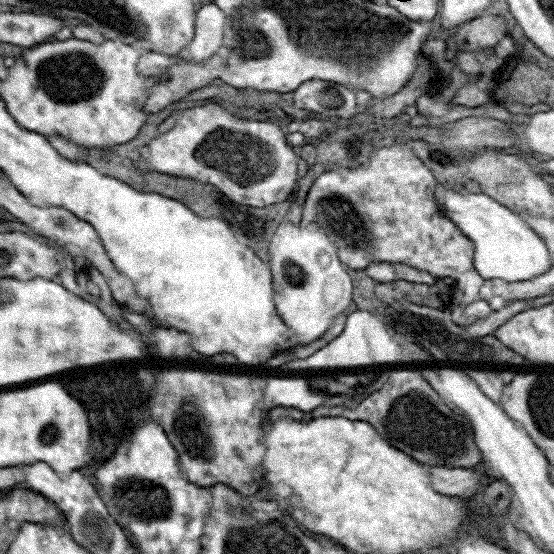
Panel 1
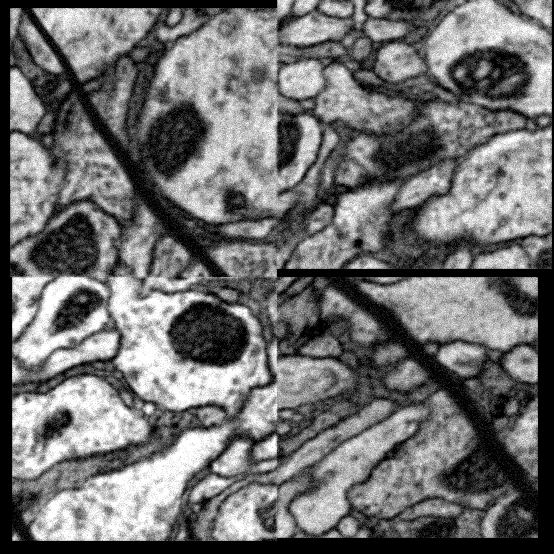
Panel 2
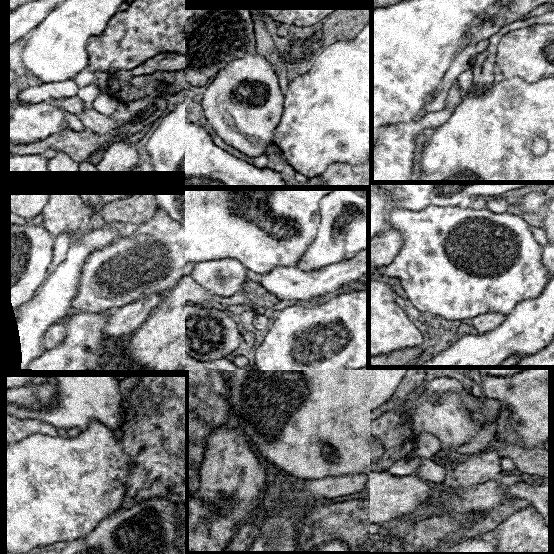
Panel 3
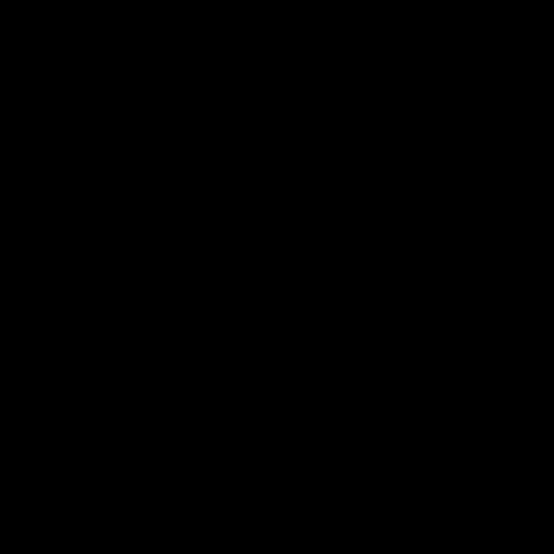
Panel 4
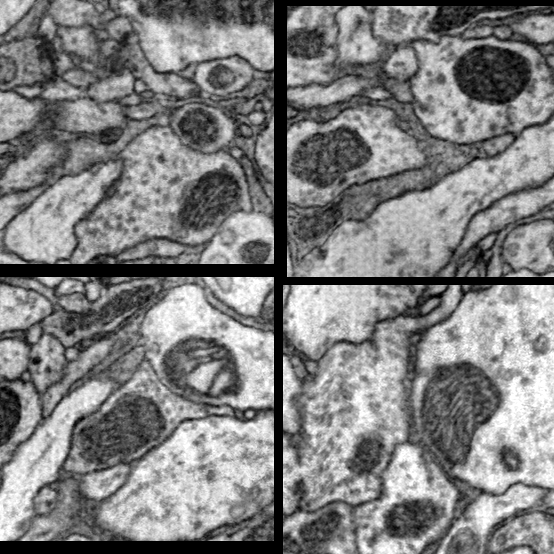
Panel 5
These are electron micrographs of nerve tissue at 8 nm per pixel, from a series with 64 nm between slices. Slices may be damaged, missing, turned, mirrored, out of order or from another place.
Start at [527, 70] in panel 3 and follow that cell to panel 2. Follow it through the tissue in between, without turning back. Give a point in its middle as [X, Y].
[258, 513]

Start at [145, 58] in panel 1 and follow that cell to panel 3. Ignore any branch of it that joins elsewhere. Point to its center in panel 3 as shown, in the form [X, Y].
[290, 283]

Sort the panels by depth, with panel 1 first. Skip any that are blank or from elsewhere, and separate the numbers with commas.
1, 5, 3, 2

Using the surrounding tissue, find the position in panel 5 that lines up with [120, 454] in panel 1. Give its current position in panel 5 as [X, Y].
[437, 476]

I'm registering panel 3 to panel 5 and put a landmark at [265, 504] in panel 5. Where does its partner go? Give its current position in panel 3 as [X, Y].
[91, 524]

